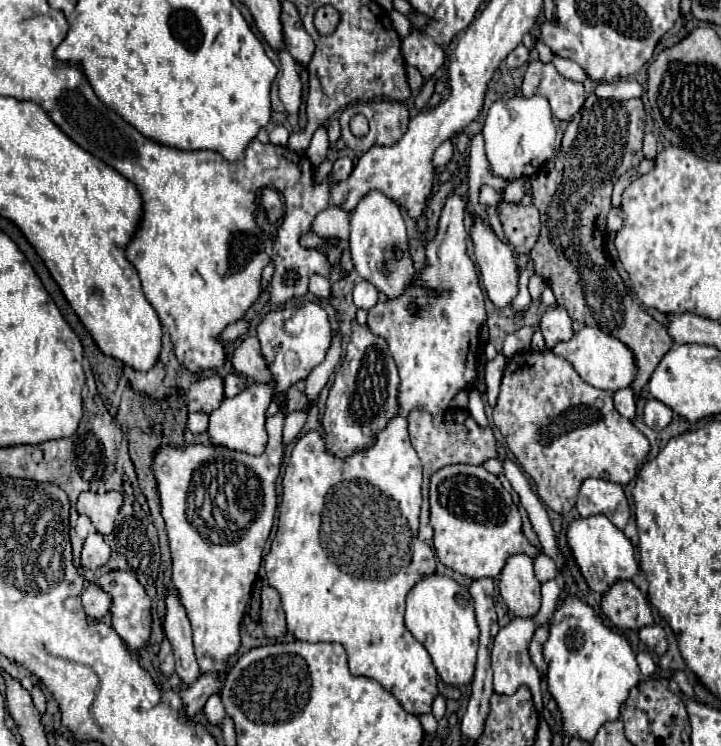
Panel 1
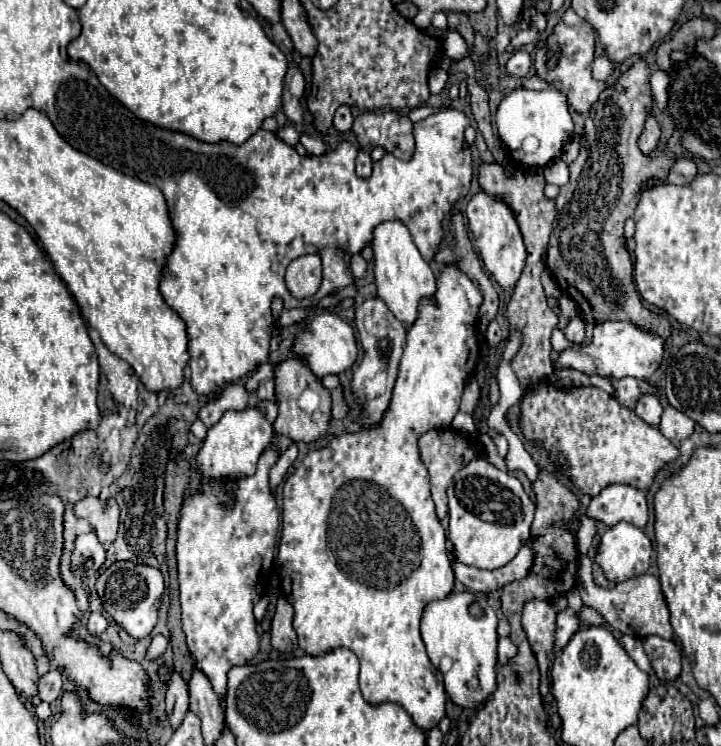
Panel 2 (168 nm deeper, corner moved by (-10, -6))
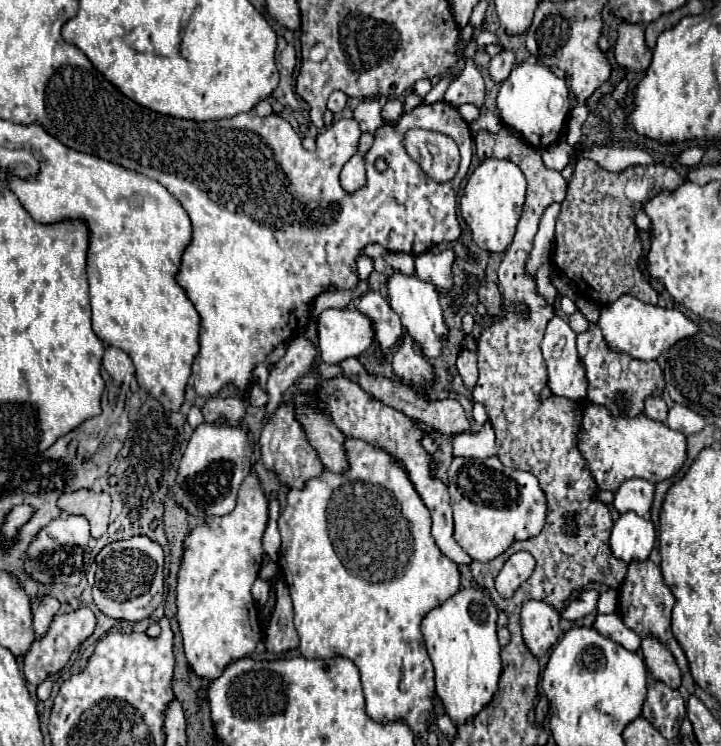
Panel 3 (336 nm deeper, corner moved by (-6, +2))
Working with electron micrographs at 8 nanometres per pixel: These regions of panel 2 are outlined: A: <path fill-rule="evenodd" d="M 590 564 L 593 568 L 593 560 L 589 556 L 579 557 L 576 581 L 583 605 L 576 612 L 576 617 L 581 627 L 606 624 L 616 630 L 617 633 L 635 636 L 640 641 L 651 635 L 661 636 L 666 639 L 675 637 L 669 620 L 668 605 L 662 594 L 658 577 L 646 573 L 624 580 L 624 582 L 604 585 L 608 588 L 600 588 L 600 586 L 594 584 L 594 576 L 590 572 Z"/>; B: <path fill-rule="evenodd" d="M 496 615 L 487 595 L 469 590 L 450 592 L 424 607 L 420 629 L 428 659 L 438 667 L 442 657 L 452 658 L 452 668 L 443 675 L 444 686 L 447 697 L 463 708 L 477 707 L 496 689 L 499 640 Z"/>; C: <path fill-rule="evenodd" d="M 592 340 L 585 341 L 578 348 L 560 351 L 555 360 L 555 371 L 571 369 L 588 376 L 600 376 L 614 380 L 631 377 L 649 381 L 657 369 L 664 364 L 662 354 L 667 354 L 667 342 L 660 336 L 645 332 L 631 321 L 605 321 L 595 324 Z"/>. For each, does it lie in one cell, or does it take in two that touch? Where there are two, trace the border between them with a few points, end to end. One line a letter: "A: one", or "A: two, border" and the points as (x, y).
A: two, border (582, 605), (595, 609), (606, 623)
B: one
C: one

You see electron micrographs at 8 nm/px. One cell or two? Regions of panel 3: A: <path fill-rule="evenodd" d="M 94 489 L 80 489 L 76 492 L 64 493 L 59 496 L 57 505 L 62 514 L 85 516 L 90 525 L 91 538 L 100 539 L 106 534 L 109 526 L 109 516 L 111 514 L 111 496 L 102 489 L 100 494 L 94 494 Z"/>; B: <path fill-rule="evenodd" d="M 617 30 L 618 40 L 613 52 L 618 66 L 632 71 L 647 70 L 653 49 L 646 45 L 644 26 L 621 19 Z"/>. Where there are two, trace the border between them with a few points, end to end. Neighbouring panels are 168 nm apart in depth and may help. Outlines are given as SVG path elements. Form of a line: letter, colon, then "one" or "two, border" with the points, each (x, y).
A: one
B: one

